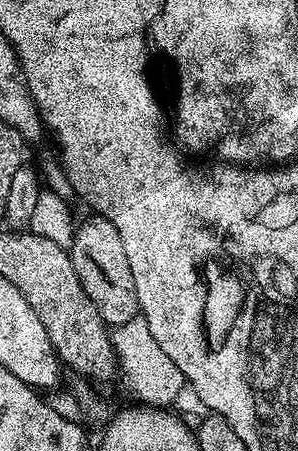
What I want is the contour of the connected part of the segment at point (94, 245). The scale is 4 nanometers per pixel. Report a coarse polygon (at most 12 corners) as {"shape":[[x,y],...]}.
{"shape":[[116,226],[73,229],[70,261],[107,326],[139,315]]}

